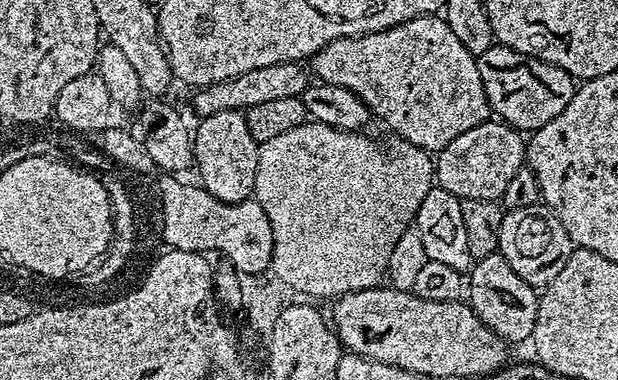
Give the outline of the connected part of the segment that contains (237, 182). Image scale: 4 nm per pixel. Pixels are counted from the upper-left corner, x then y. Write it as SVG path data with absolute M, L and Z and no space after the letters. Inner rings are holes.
M218 111L203 116L199 122L194 127L194 171L200 174L199 186L224 203L240 203L241 200L249 198L256 190L260 144L250 133L247 118L240 111Z

